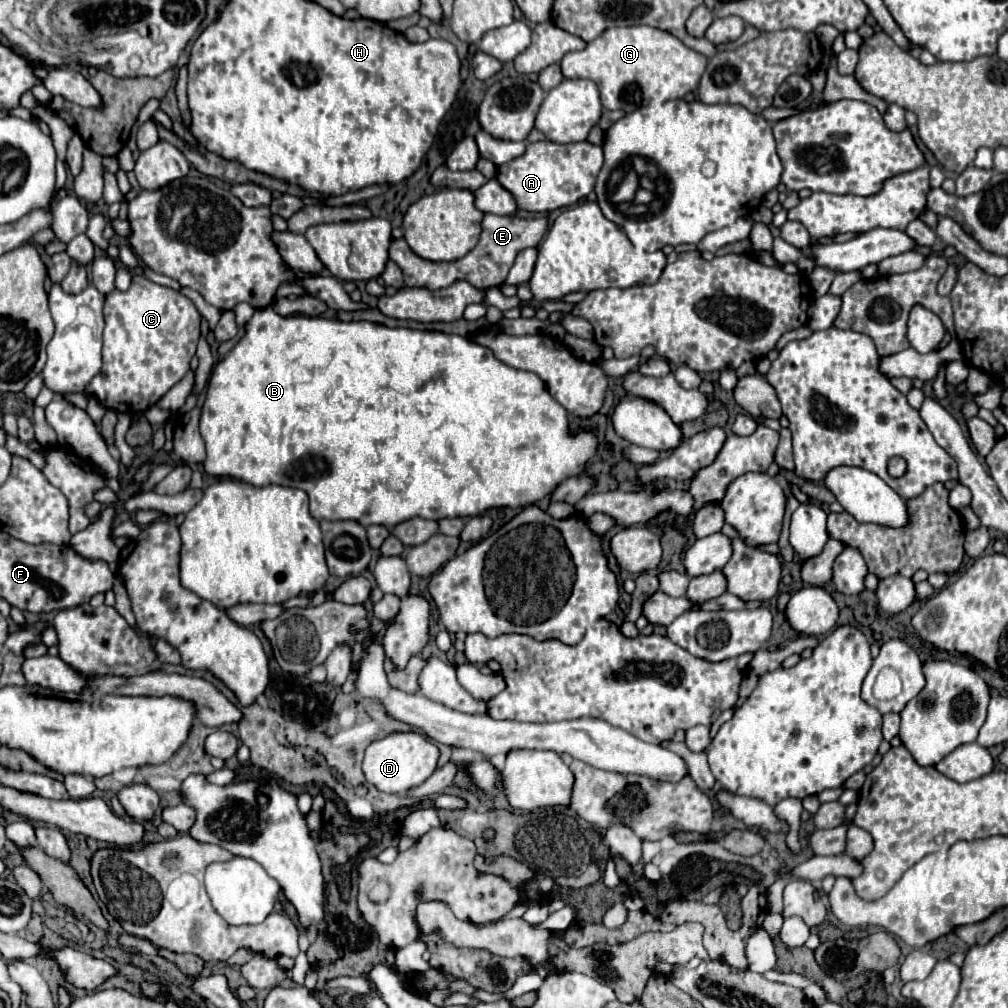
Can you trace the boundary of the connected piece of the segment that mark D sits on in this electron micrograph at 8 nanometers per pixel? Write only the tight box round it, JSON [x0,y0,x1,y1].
[364,732,438,794]

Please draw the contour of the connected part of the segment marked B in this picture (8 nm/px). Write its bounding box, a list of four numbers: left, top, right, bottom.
[200,306,600,528]

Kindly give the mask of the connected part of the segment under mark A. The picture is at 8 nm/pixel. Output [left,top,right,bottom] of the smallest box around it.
[496,140,602,212]

